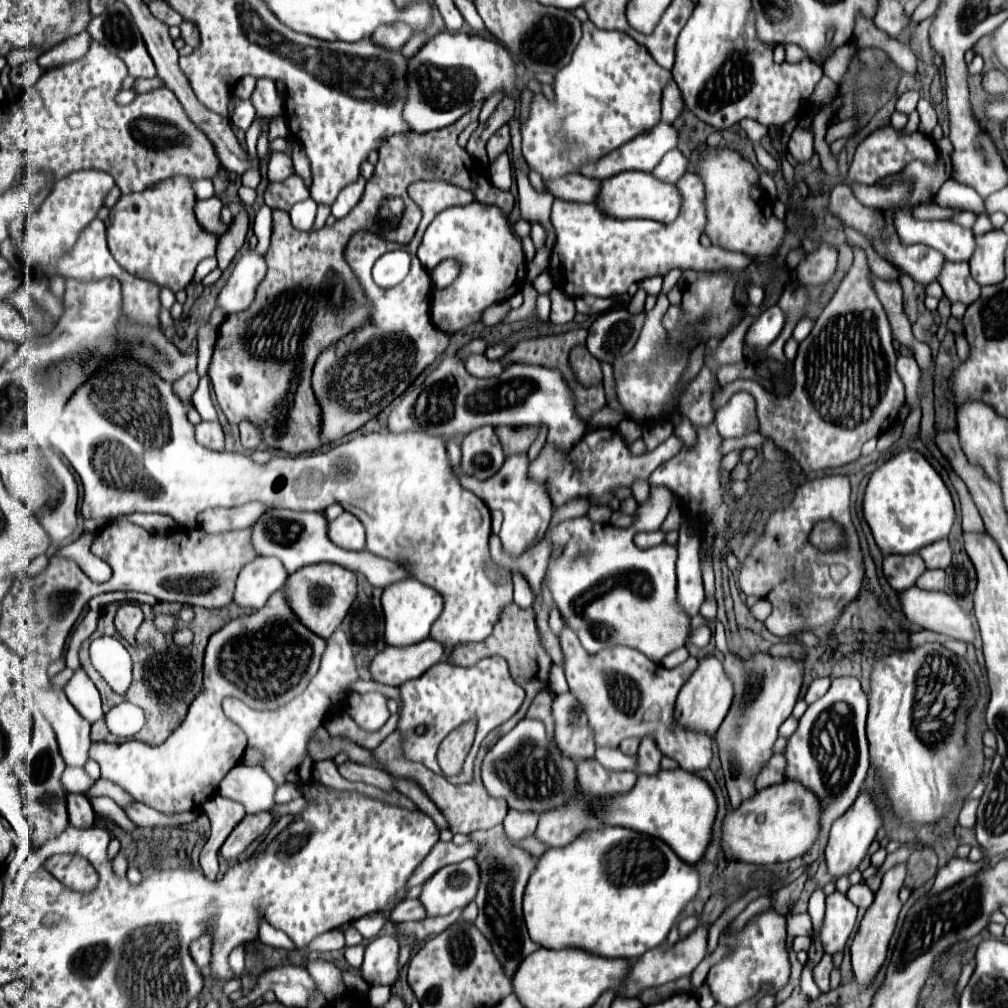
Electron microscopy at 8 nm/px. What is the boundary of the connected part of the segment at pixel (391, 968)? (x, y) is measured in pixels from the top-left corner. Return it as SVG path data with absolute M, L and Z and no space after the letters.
M383 935L367 943L363 959L363 977L369 985L393 985L399 977L399 941Z

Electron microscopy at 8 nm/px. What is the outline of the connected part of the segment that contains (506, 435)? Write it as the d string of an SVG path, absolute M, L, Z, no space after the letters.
M523 425L523 427L495 427L497 437L501 439L501 447L505 457L523 455L529 451L531 443L541 433L539 425Z

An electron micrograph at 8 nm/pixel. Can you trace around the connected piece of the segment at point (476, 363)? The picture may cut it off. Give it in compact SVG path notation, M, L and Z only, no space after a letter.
M471 355L465 361L465 369L475 377L493 377L503 371L499 361L489 361L487 357L481 357L481 355Z

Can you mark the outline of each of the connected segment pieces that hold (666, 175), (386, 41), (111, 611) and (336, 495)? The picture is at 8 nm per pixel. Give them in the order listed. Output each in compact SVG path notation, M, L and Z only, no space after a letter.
M675 149L675 151L669 151L665 159L661 159L653 175L657 175L657 179L663 179L665 183L677 183L685 171L687 171L687 159L681 155L679 149Z
M393 23L393 27L379 27L373 33L373 41L377 45L395 49L395 51L399 51L411 37L413 37L413 31L409 31L409 27L405 27L405 23Z
M111 603L105 609L101 609L101 619L99 619L97 631L91 635L91 639L101 637L101 635L117 635L115 625L113 625L113 617L115 617L115 611L117 609L119 609L119 603Z
M113 357L71 395L63 409L63 425L65 435L57 437L57 451L67 457L81 477L83 519L111 519L141 511L171 515L179 527L193 529L197 525L197 515L207 507L239 507L249 501L259 501L273 509L325 511L325 507L341 503L345 511L353 513L363 523L369 553L413 567L413 577L439 589L443 613L431 627L429 637L445 647L445 657L449 657L457 645L487 639L501 611L513 603L509 569L503 571L505 581L501 585L491 583L483 569L489 559L491 513L475 493L463 489L459 479L453 477L441 437L423 431L365 433L325 453L273 457L261 465L251 461L249 455L201 447L195 439L193 423L187 419L187 405L177 399L173 385L165 383L165 379L157 379L149 367L129 357Z

